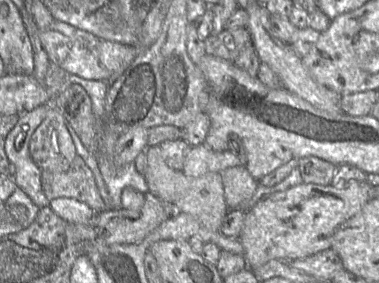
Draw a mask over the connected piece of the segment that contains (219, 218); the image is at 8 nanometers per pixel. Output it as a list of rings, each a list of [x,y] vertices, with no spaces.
[[[159,145],[148,146],[145,154],[147,168],[143,176],[149,192],[174,212],[190,214],[207,229],[220,231],[222,222],[229,211],[225,200],[222,173],[208,173],[201,177],[186,176],[182,171],[172,169],[167,165]]]

